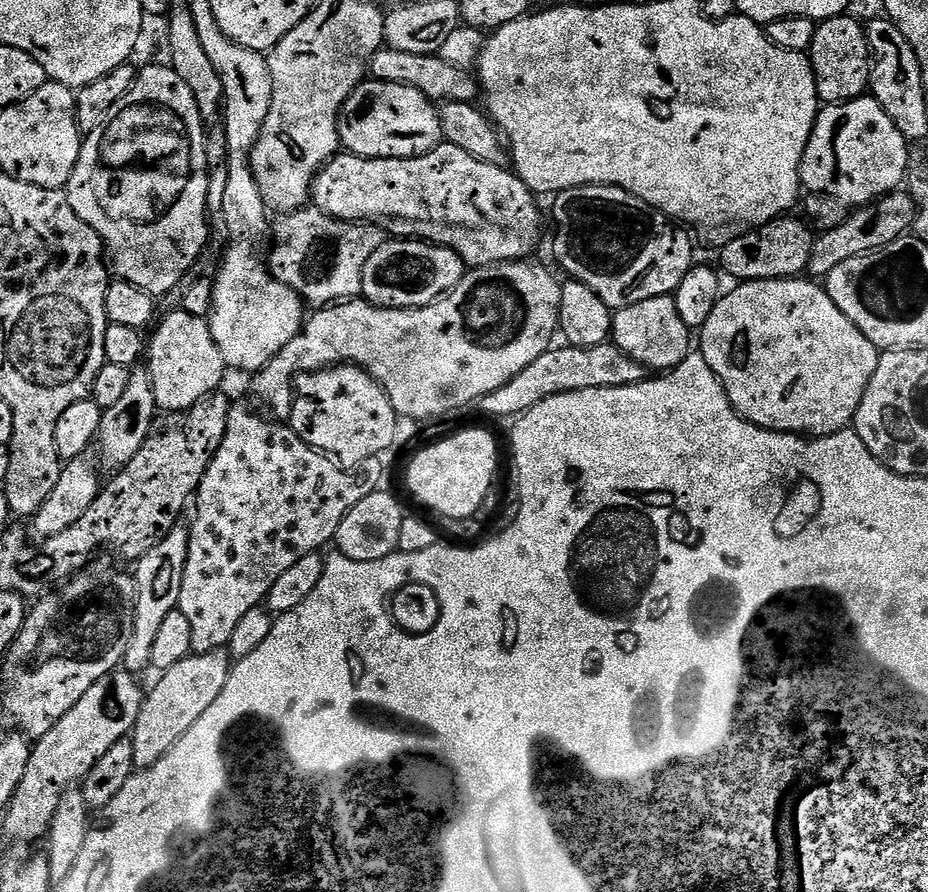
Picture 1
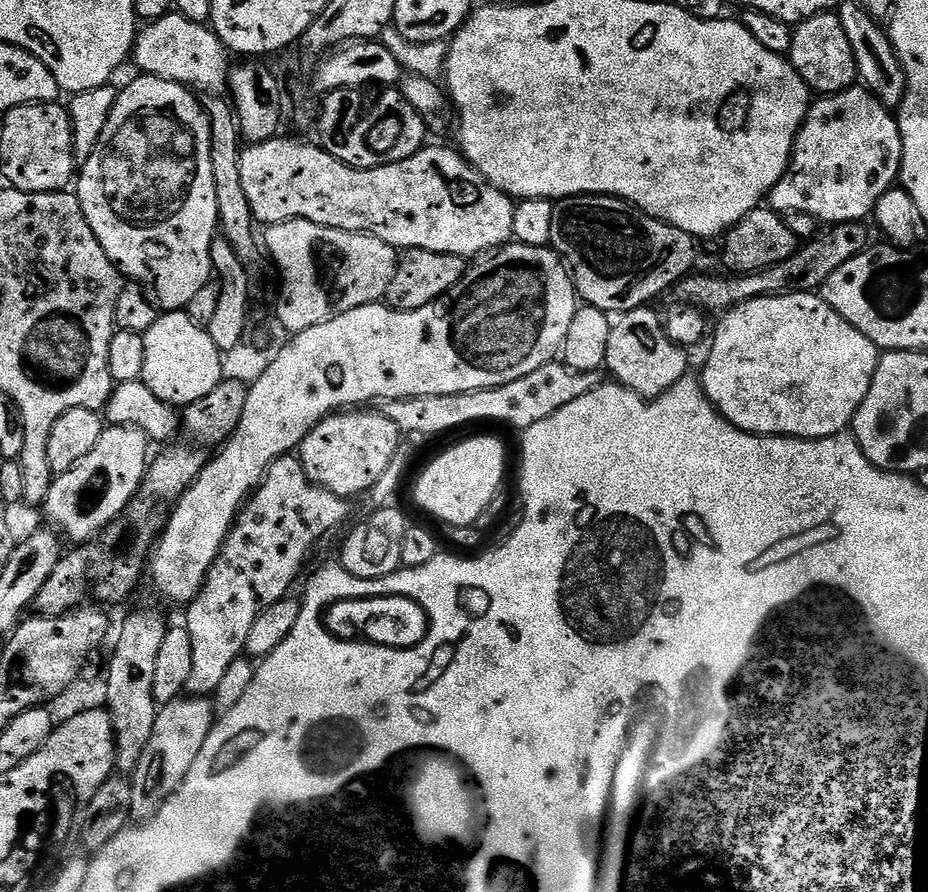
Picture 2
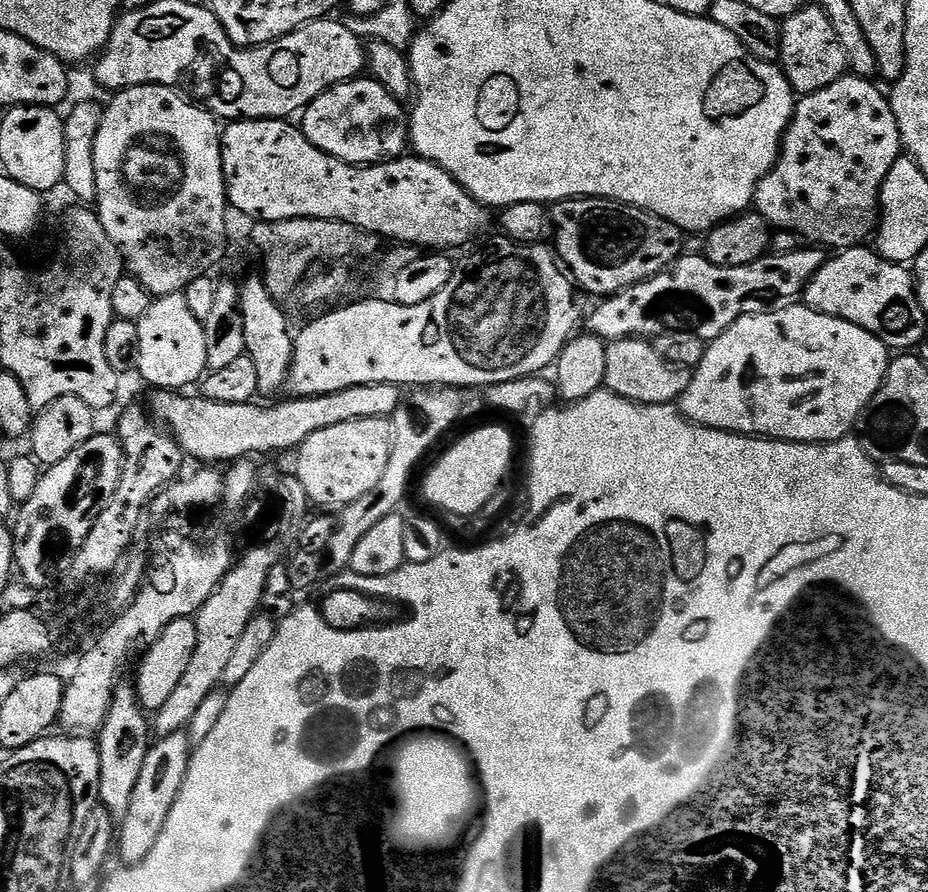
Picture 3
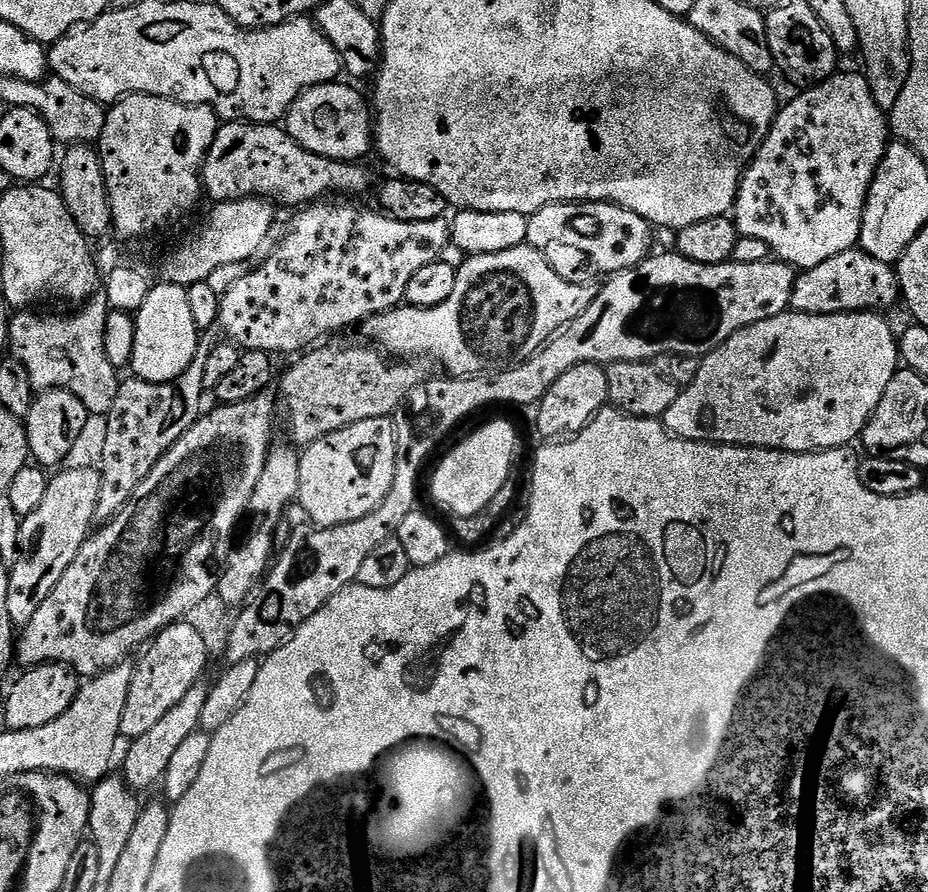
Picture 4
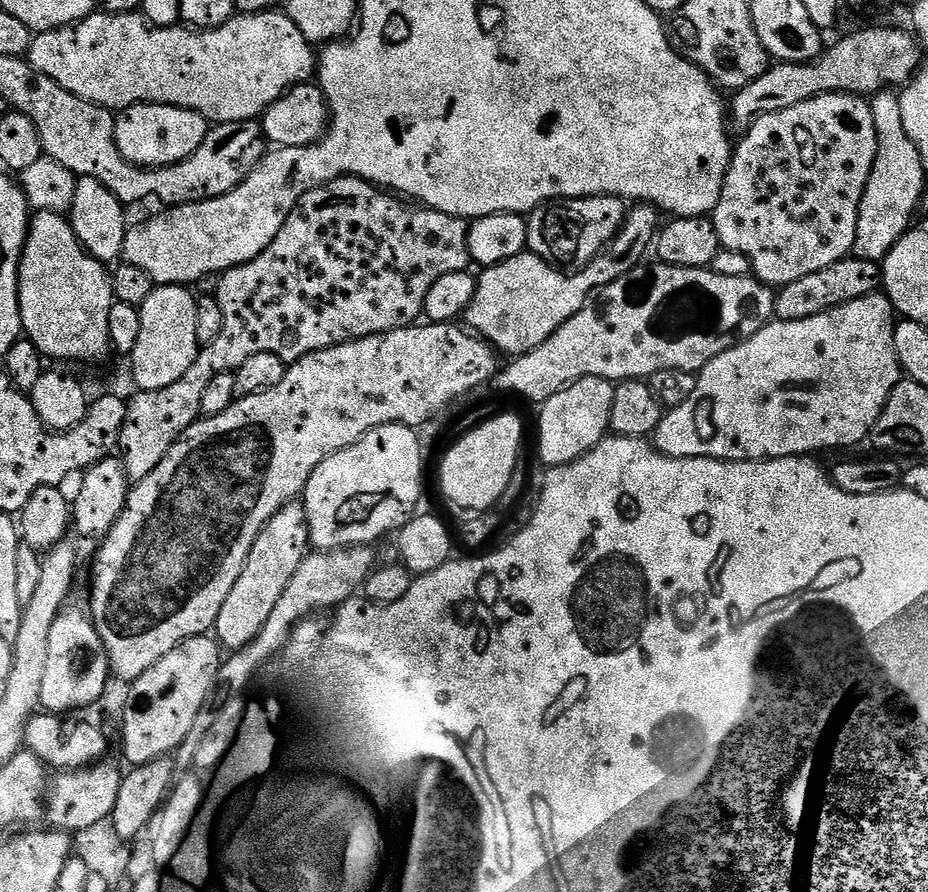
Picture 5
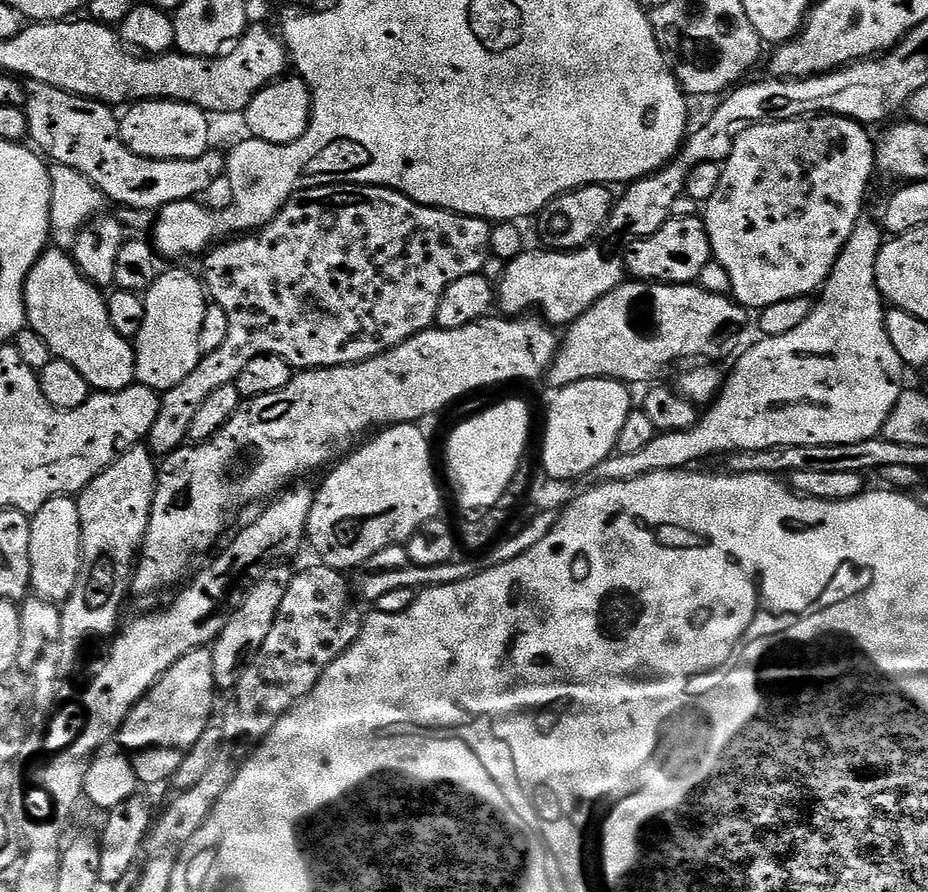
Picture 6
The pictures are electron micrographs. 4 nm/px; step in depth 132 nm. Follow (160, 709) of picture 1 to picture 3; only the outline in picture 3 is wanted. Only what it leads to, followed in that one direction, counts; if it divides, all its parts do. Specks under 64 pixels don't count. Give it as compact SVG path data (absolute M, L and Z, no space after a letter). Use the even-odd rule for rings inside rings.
M183 731L157 739L149 747L146 762L142 766L142 774L138 778L138 786L134 788L134 798L123 815L122 820L125 822L124 824L122 822L122 827L118 832L118 856L120 852L125 865L142 863L154 850L154 844L158 842L166 826L170 810L180 797L193 751L193 745Z

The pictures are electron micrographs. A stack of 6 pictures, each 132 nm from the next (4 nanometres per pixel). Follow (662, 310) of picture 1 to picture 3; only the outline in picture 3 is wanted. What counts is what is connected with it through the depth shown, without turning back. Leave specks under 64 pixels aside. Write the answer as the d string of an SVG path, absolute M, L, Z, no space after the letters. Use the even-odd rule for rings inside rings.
M651 339L613 340L608 344L604 382L607 391L616 396L632 400L636 404L671 404L679 401L691 381L692 372L665 362Z

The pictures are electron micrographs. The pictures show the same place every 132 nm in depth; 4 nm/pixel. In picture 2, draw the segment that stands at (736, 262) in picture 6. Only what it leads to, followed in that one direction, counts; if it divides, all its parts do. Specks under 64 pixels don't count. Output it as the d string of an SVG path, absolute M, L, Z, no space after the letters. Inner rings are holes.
M863 86L845 88L842 92L833 92L817 100L820 101L817 104L815 101L809 107L804 125L796 135L788 169L772 187L770 207L773 212L781 214L810 214L824 226L867 221L867 216L869 219L875 213L876 203L882 194L886 194L897 183L900 174L904 147L900 127L896 125L896 116Z

